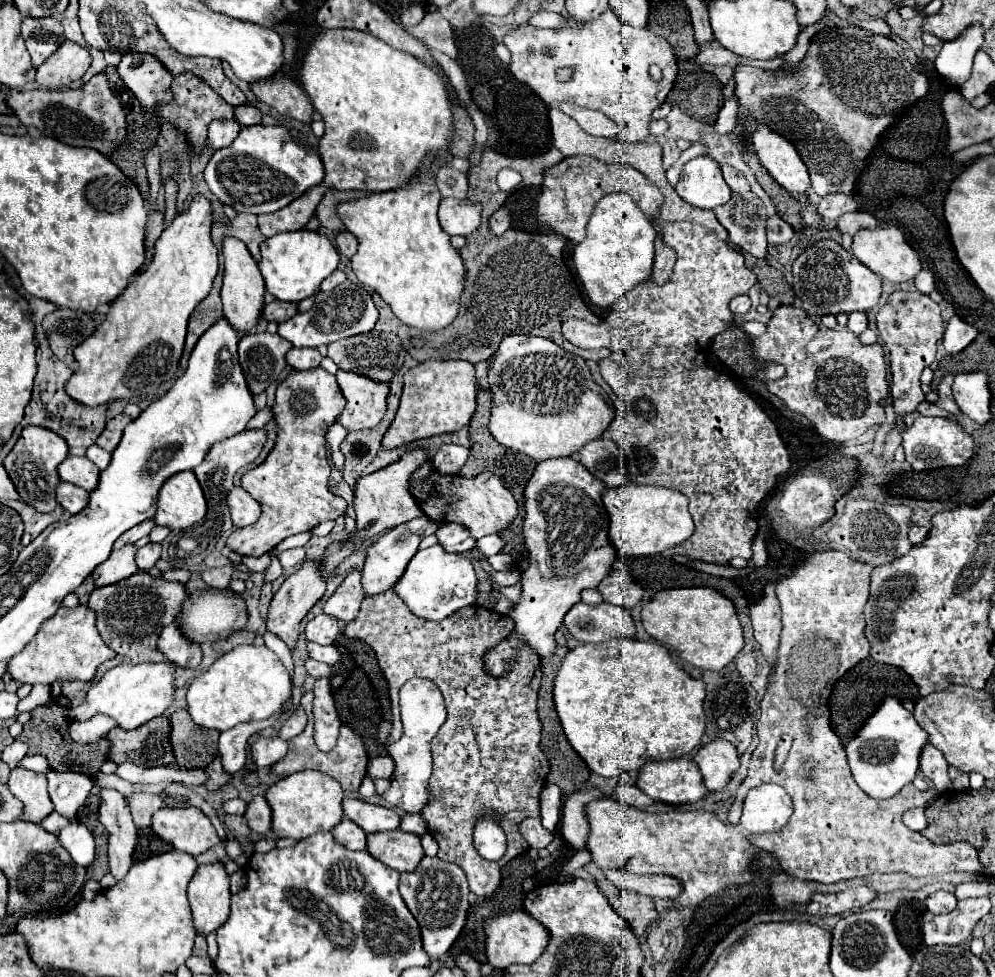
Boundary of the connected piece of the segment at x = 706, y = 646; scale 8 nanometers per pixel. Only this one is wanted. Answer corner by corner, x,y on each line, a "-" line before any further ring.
669,588
651,598
641,620
651,638
673,646
677,656
701,670
725,668
743,648
743,628
737,620
735,606
729,598
713,588

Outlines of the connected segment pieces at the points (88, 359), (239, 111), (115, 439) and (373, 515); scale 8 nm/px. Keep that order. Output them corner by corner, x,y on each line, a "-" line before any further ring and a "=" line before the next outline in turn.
195,194
189,208
163,230
155,242
155,256
149,268
111,304
105,322
77,346
75,358
79,370
65,386
73,400
99,406
117,398
139,398
155,392
175,376
183,354
189,314
209,294
217,276
219,262
211,240
211,224
211,202
=
243,104
243,106
235,108
235,120
241,126
253,126
253,124
261,122
261,112
251,104
=
119,414
119,416
111,418
111,420
107,422
103,434
99,436
97,446
105,448
107,452
113,452
113,450
117,448
119,440
121,440
121,436
123,436
123,430
125,430
125,426
127,426
129,422
131,422
131,420
127,418
127,414
=
415,448
411,452
407,452
405,456
401,456
397,462
377,470
377,472
371,472
367,476
359,476
357,482
355,482
355,500
353,500
353,508
355,508
355,514
357,514
357,534
355,538
347,538
347,542
343,544
331,544
327,548
327,554
321,562
321,570
325,572
325,576
329,576
337,564
347,558
357,546
361,546
367,538
375,536
375,534
381,534
397,524
403,524
403,522
409,522
413,518
419,518
423,512
417,510
417,502
415,498
409,494
409,478
413,476
413,472
421,466
429,462
429,452
423,450
423,448

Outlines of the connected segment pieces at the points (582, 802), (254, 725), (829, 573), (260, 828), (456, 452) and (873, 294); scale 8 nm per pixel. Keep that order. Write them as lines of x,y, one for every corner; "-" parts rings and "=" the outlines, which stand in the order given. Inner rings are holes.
585,788
575,794
571,794
563,806
563,822
561,822
561,834
571,844
573,850
585,850
587,838
589,838
589,824
583,814
583,808
589,804
589,800
599,798
601,792
597,788
=
271,718
265,722
249,722
235,726
233,730
227,730
219,738
219,756
221,756
221,766
227,774
235,774
245,766
245,758
241,758
241,752
247,752
249,740
263,732
265,728
273,726
279,718
=
827,550
805,556
787,576
777,580
777,598
783,614
777,666
769,674
767,692
761,700
761,718
757,722
759,746
753,752
749,774
735,794
729,822
739,824
743,798
751,788
773,782
789,792
795,812
785,828
767,838
757,834
753,844
775,854
783,872
793,878
835,884
875,872
905,872
911,876
955,870
979,872
977,850
969,842
933,844
901,822
905,810
931,804
939,796
935,788
919,792
913,784
907,784
893,798
869,798
853,782
845,748
831,728
829,694
833,684
869,656
863,606
869,596
871,570
871,566
851,558
847,552
-
783,734
793,738
793,746
781,770
775,770
775,748
=
255,796
245,810
245,820
249,824
249,828
257,834
265,834
267,830
271,830
271,808
265,796
=
443,444
439,452
433,456
433,466
441,474
457,474
465,464
469,450
461,444
=
827,238
811,244
793,262
793,290
801,300
801,308
811,316
839,314
839,312
867,312
877,306
883,290
881,278
863,266
851,252
847,252
837,240

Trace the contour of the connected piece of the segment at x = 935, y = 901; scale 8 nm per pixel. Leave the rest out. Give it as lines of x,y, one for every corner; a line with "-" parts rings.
939,890
939,892
931,894
925,904
927,904
929,912
933,912
933,914
949,914
949,912
953,912
957,908
957,898
951,892

